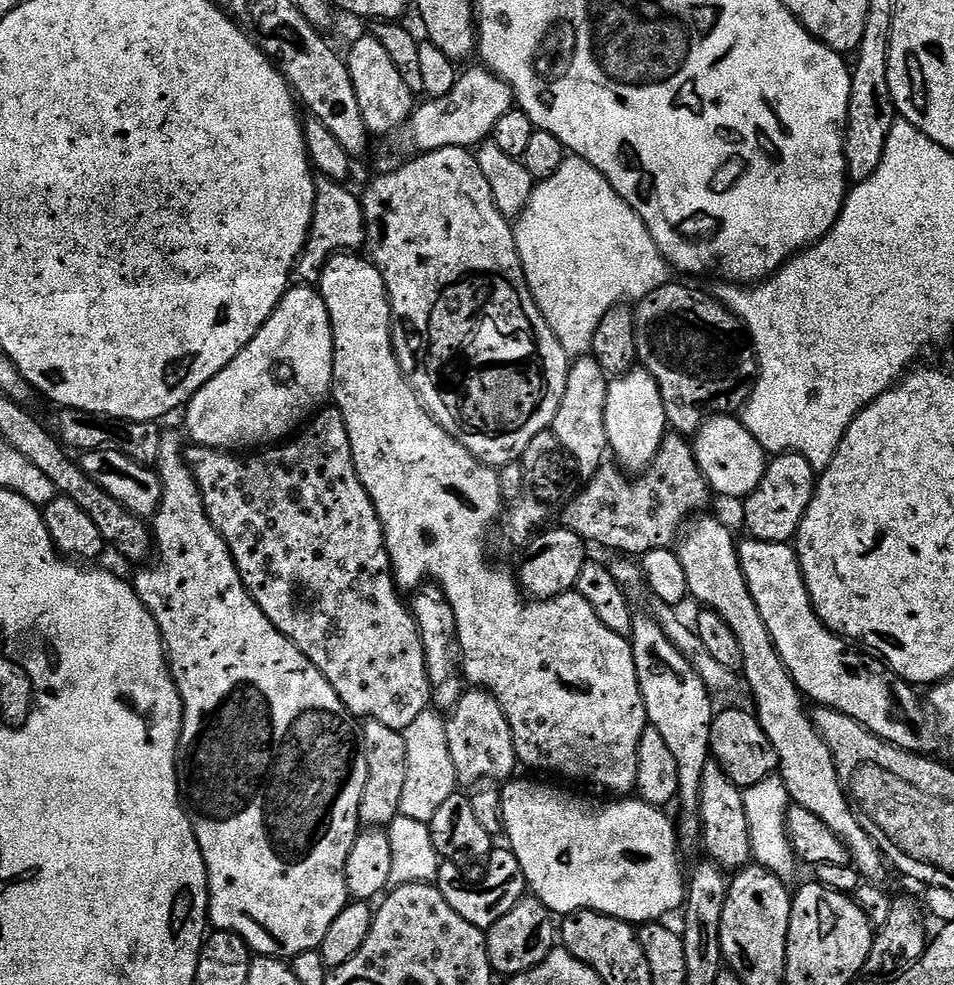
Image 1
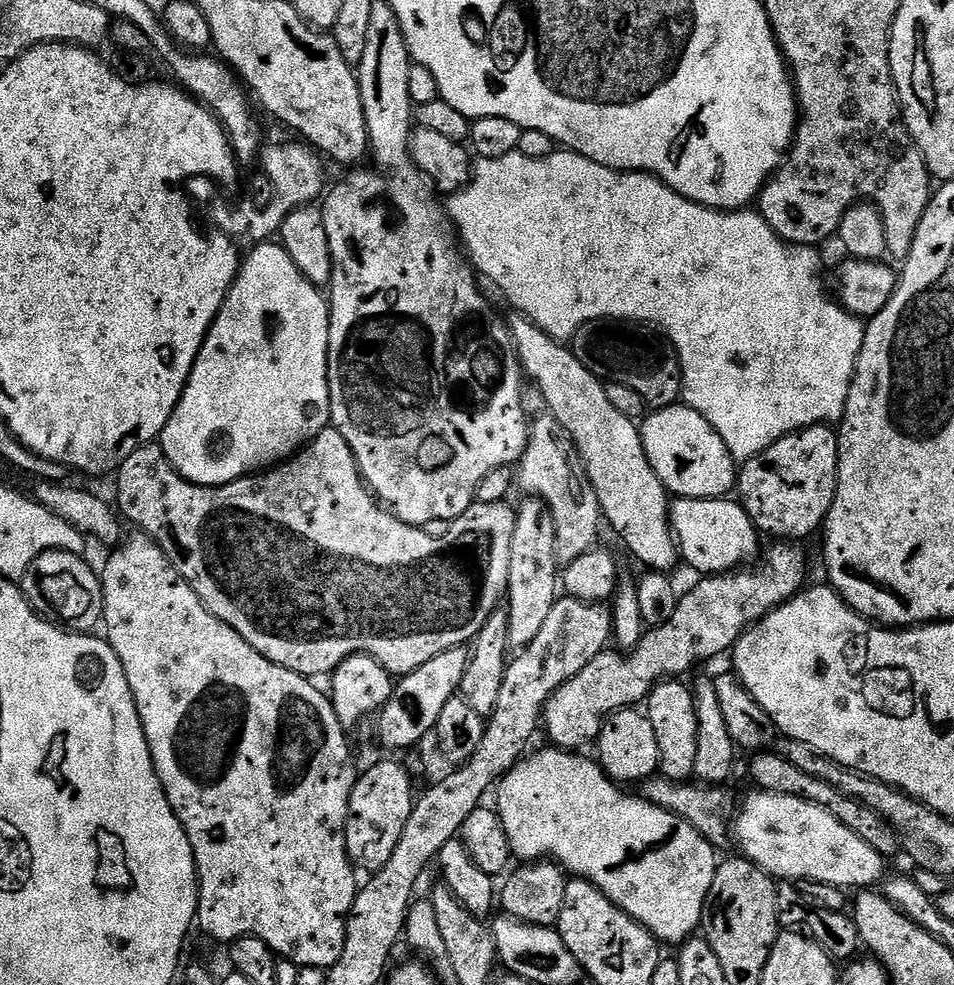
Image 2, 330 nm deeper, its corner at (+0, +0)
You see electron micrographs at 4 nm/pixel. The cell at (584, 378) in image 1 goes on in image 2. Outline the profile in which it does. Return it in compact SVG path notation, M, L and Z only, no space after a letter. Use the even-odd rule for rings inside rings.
M535 498L525 499L524 505L519 505L516 514L516 529L514 530L514 542L510 542L510 578L508 579L508 591L506 593L506 611L508 613L508 642L513 649L522 650L534 637L538 630L546 623L546 617L556 605L558 599L558 565L556 563L556 531L552 515L542 500Z

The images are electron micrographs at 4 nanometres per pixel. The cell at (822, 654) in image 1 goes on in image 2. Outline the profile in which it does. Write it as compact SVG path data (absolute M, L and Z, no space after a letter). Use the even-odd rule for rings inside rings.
M676 498L670 504L672 534L676 538L679 555L705 577L739 569L756 555L762 543L761 533L746 514L743 504L732 498L718 500L685 500ZM733 500L733 501L732 501Z

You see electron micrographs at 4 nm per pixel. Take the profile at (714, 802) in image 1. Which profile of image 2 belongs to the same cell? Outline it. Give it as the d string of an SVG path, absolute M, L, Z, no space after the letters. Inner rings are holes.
M669 678L657 684L647 698L646 715L658 738L659 775L666 780L688 782L693 779L694 757L698 755L698 714L694 710L691 687L680 683L684 682Z

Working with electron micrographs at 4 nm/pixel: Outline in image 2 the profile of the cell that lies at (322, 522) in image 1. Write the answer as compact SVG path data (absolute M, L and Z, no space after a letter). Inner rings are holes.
M331 426L322 429L307 446L300 449L295 456L284 461L283 464L265 470L259 474L243 476L229 484L217 488L207 488L201 484L191 484L184 476L176 471L175 466L168 461L166 454L160 449L159 443L144 444L115 473L116 500L115 507L125 521L133 525L145 536L150 537L166 554L166 558L186 578L186 582L202 598L206 607L215 614L226 626L238 630L258 654L270 658L278 666L286 670L294 670L299 676L317 678L327 677L335 672L336 667L347 656L372 656L378 663L391 672L393 677L408 676L418 666L426 666L430 658L442 654L451 648L467 645L475 640L482 626L490 618L490 614L501 607L508 591L510 578L510 542L514 542L516 529L517 509L511 508L511 503L481 504L474 502L458 519L451 521L449 533L444 537L429 539L420 526L413 526L402 522L389 509L381 506L376 497L368 491L368 485L360 477L354 454L338 434L338 430Z

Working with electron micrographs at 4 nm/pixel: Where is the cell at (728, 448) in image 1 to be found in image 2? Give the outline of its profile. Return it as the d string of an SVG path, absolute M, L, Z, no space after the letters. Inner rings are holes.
M673 406L653 411L643 417L639 430L646 458L654 474L658 474L658 478L673 497L685 500L718 500L727 497L731 493L728 491L737 487L737 461L733 460L730 450L726 450L726 442L722 442L718 430L714 430L714 426L710 426L710 422L706 422L706 418L702 418L702 414L698 414L694 409Z

